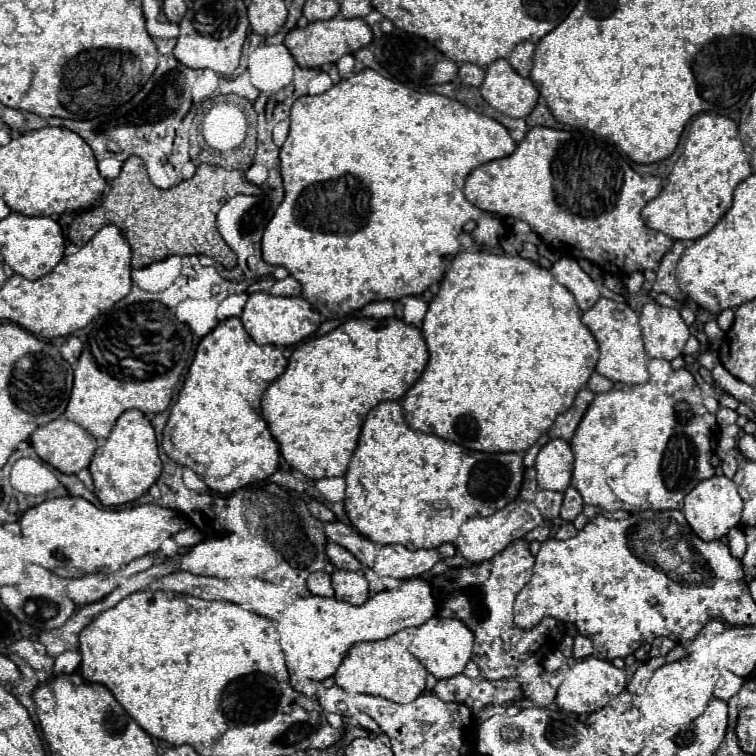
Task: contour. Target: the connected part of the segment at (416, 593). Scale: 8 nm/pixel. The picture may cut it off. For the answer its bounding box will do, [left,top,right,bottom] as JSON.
[277,578,435,680]

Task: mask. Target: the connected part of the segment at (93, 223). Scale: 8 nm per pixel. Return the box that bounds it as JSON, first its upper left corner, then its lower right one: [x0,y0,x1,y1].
[67,156,259,268]

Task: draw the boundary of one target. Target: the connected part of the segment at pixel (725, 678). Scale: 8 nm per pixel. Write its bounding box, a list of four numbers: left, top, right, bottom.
[713,672,743,700]

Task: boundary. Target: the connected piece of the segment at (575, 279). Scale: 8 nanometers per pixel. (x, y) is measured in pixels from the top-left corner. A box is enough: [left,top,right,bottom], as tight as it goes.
[551,258,599,312]

